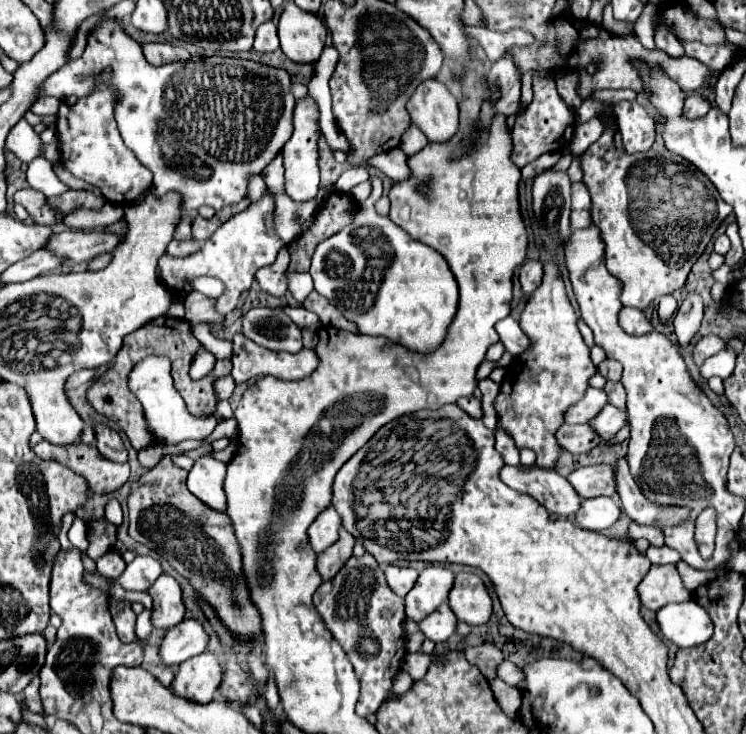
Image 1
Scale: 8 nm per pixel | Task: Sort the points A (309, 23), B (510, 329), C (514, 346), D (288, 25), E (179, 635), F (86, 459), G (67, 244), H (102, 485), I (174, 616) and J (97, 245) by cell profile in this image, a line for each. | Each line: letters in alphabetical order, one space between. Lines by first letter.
A D
B C
E
F H
G J
I

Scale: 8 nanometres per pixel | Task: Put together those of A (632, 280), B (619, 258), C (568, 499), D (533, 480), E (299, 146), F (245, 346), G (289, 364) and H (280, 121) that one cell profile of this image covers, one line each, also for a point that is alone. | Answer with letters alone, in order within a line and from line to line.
A B
C D
E
F G
H

